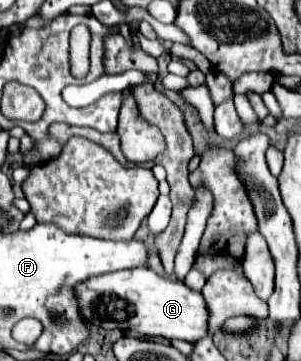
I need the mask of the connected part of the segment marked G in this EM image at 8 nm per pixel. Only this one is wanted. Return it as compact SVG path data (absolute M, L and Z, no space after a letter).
M134 268L134 270L120 270L112 274L102 274L96 278L90 278L82 284L76 286L78 292L78 302L84 318L90 324L114 330L132 330L140 336L162 336L168 340L186 340L186 342L198 342L208 334L208 306L202 296L202 292L196 292L188 288L184 282L178 282L172 276L160 276L150 268Z

